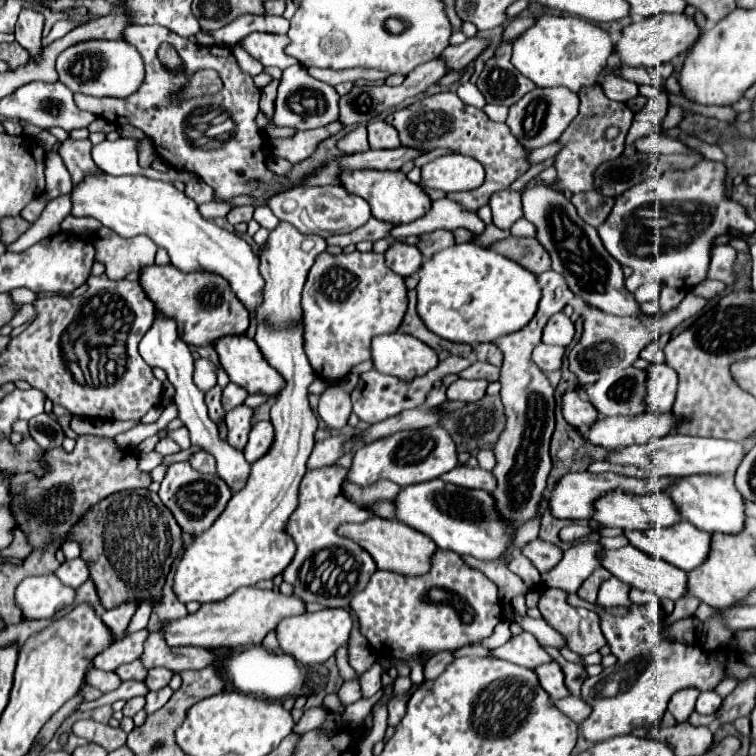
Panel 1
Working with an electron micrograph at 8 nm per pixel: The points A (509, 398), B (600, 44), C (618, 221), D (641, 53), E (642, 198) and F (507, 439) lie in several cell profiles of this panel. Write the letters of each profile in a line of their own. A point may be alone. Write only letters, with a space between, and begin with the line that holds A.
A F
B
C E
D

